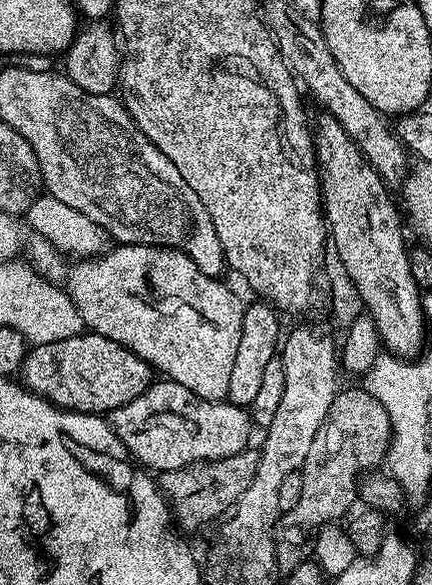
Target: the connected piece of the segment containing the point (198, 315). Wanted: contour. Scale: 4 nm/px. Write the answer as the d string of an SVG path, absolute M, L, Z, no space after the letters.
M33 236L28 242L30 263L37 269L46 280L63 282L66 294L71 298L73 305L77 307L77 313L81 316L81 323L88 331L113 339L121 343L127 350L133 351L135 355L143 359L156 370L162 377L173 380L187 390L197 394L199 398L224 401L229 395L227 386L231 382L231 366L235 362L235 350L239 350L239 338L241 337L241 323L246 305L224 284L224 279L216 276L208 276L203 270L195 270L195 306L185 304L167 304L175 306L177 320L171 324L165 322L151 322L151 312L143 306L135 306L133 310L115 310L113 304L113 255L106 251L100 256L92 258L81 258L68 268L66 257L58 252L50 240L44 237Z

